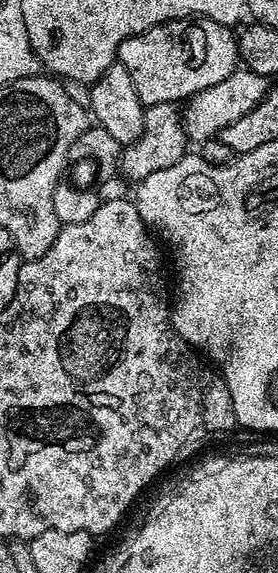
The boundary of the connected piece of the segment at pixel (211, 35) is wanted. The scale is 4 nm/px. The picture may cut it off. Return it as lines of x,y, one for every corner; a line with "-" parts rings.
190,19
166,21
143,33
133,33
118,45
117,64
128,70
136,95
140,95
143,106
148,106
169,101
185,102
200,91
228,79
228,75
239,68
240,62
238,42
231,26

